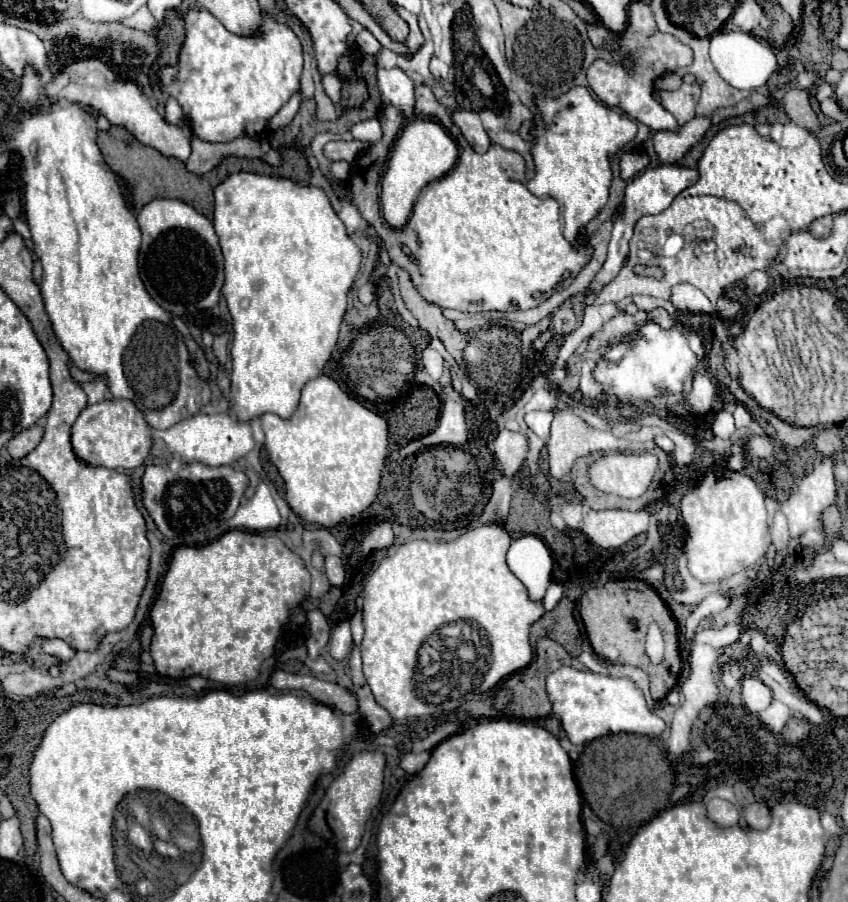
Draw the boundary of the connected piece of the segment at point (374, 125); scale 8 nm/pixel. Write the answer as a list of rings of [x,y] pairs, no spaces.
[[[370,118],[370,120],[362,120],[362,122],[354,124],[350,132],[356,140],[366,140],[366,142],[374,144],[382,136],[382,124],[380,124],[380,120]]]

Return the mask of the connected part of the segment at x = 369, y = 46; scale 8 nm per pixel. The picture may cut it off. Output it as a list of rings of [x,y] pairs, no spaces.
[[[362,30],[358,36],[356,36],[356,46],[360,48],[360,52],[364,52],[364,54],[378,54],[378,50],[382,48],[380,46],[380,42],[372,36],[372,32],[370,30]]]

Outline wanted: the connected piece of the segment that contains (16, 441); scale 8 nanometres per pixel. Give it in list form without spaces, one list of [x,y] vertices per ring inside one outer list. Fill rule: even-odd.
[[[32,426],[32,428],[20,432],[18,436],[14,436],[14,438],[8,442],[8,452],[10,452],[10,456],[12,456],[14,460],[20,460],[20,458],[24,458],[26,454],[30,454],[30,452],[38,446],[38,442],[42,440],[42,434],[44,434],[44,430],[42,430],[40,426]]]

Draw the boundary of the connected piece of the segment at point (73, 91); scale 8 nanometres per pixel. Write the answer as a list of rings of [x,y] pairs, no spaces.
[[[96,56],[82,58],[82,60],[70,60],[58,74],[52,76],[48,84],[48,94],[54,102],[60,102],[62,106],[70,102],[80,102],[86,106],[92,106],[100,114],[104,114],[110,124],[120,124],[126,130],[130,130],[142,144],[148,144],[162,152],[164,156],[176,156],[180,160],[188,160],[190,156],[190,140],[194,138],[188,124],[176,126],[164,120],[164,116],[158,114],[158,110],[150,104],[144,90],[134,82],[122,78],[110,64],[102,62]]]

